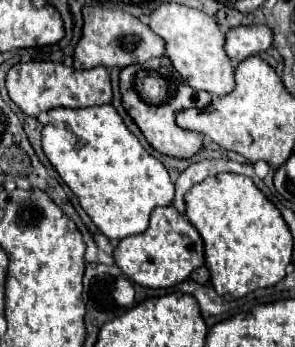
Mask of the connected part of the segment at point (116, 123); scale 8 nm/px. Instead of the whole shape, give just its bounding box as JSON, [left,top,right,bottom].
[42,105,174,241]

